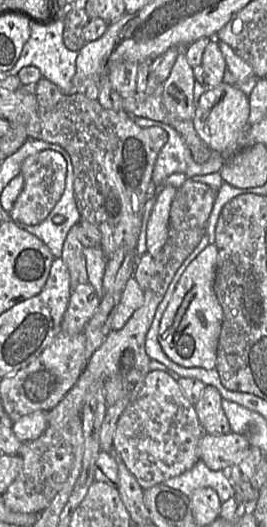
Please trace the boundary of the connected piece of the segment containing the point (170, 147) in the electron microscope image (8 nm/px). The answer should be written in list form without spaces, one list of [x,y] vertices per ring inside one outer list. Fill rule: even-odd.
[[[132,117],[134,122],[142,127],[160,127],[168,134],[165,145],[160,150],[152,173],[152,183],[160,185],[168,176],[183,173],[188,179],[196,175],[208,175],[219,172],[225,159],[216,151],[211,151],[209,159],[204,163],[196,163],[181,135],[172,127],[159,121],[142,117]]]

